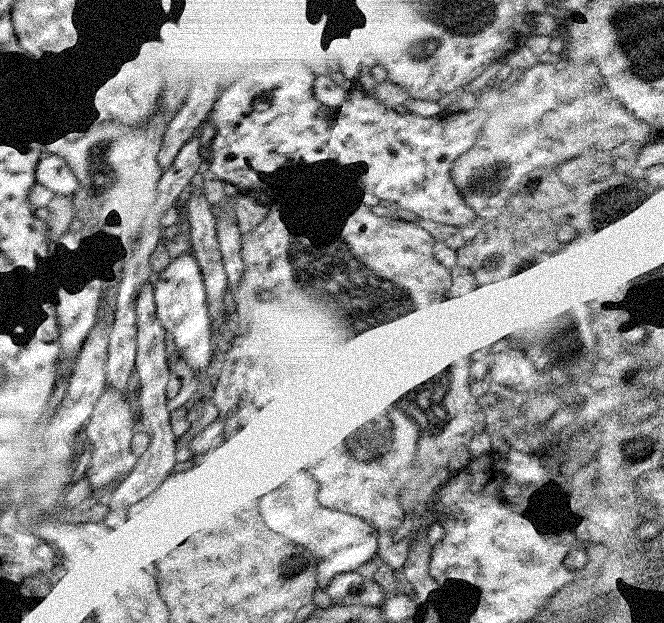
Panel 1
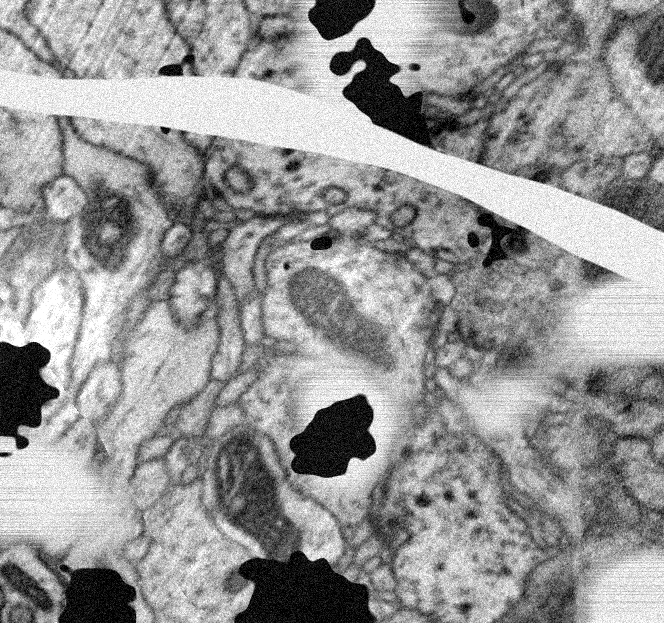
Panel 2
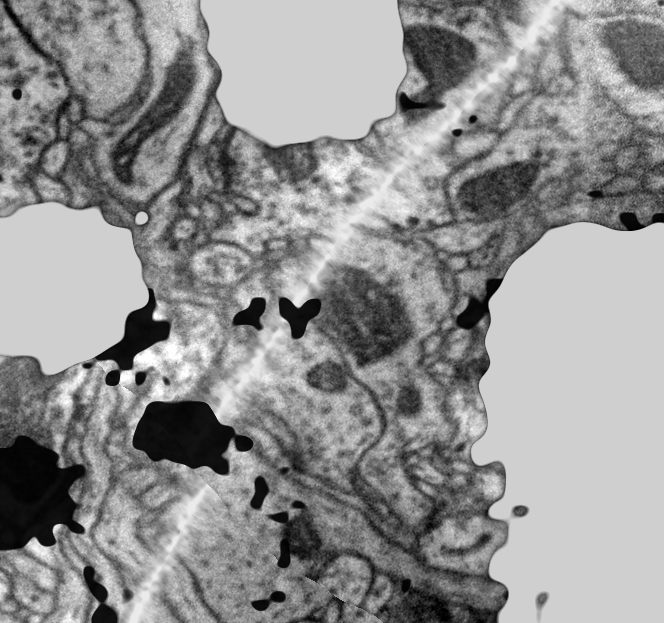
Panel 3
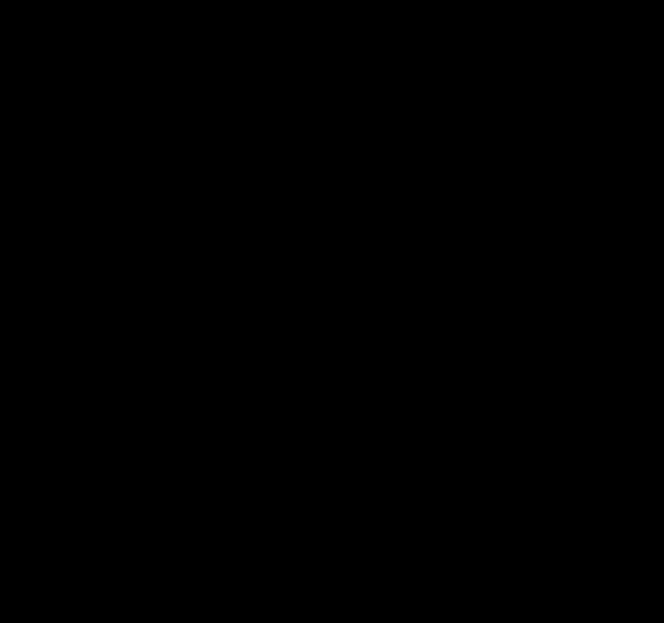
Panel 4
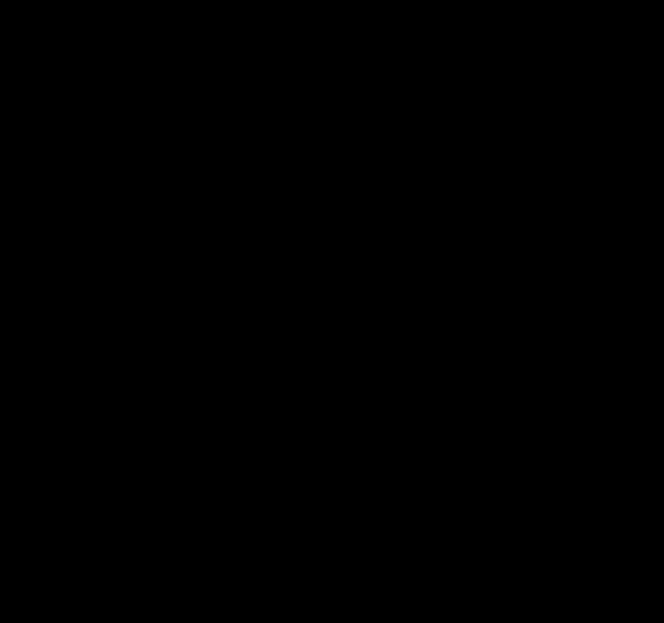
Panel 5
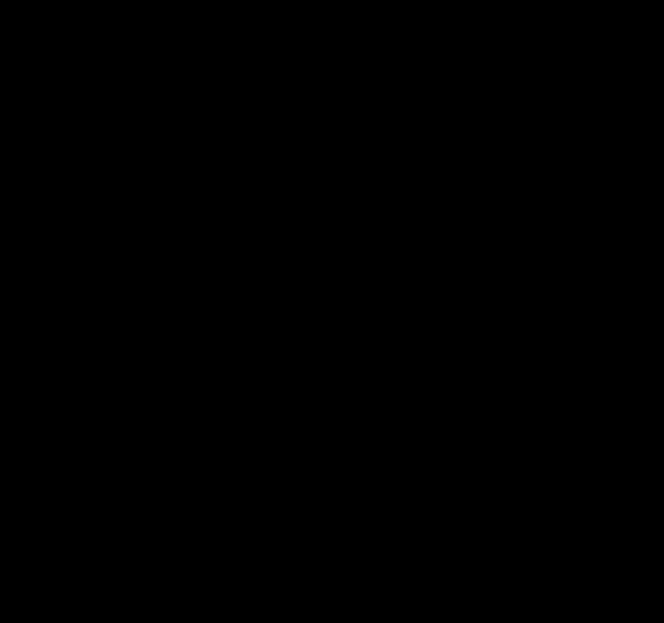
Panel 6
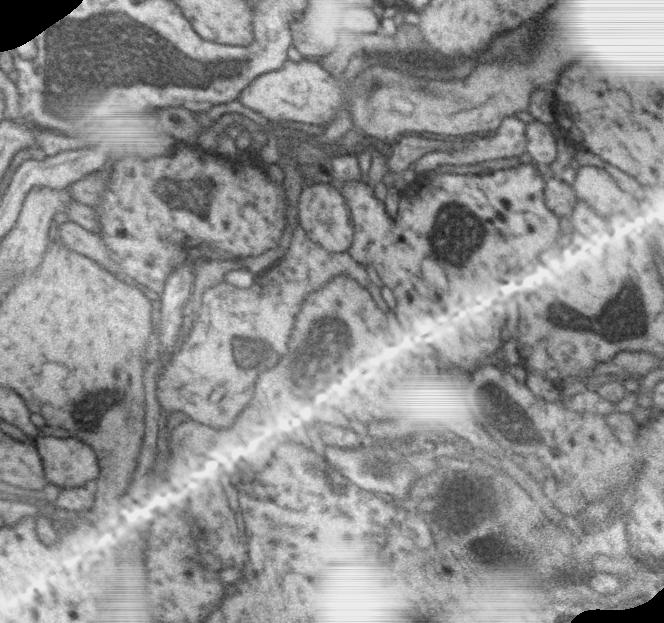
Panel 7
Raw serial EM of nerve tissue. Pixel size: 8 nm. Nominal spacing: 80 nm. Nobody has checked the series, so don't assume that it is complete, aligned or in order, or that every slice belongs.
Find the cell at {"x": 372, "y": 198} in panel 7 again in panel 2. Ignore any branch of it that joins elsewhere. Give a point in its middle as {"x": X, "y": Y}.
{"x": 293, "y": 161}

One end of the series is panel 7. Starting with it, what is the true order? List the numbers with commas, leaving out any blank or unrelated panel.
7, 3, 1, 2

